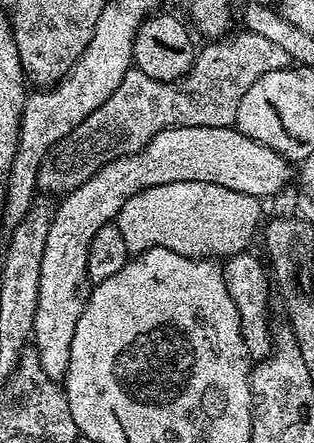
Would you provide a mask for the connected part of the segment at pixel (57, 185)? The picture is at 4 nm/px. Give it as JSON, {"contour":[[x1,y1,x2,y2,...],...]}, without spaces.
{"contour":[[245,29,240,33,241,35,232,33,227,37,205,42,205,47,201,46,197,50,196,59,188,73,172,83,154,81,154,77,146,77,146,73,135,69,128,71,126,77,122,77,122,85,118,85,118,89,114,89,114,93,110,93,110,97,106,97,106,101,102,101,102,105,98,105,98,109,94,109,94,113,90,113,90,117,86,117,86,121,82,121,82,125,74,129,74,133,54,145,54,149,44,158,38,169,37,188,43,194,45,191,48,195,63,197,94,177,94,173,98,173,98,169,102,169,105,163,141,151,158,132,167,127,233,126,238,105,242,97,246,97,246,89,250,89,250,85,254,85,258,77,274,73,290,63,288,55,273,42]]}

